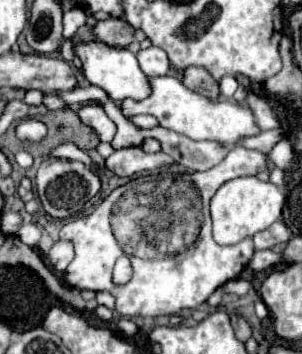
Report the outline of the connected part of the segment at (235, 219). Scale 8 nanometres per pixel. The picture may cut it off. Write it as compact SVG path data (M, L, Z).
M243 176L225 182L211 198L211 218L213 218L213 238L217 244L237 244L243 238L269 228L273 222L283 218L285 194L273 182L263 182L257 176Z

